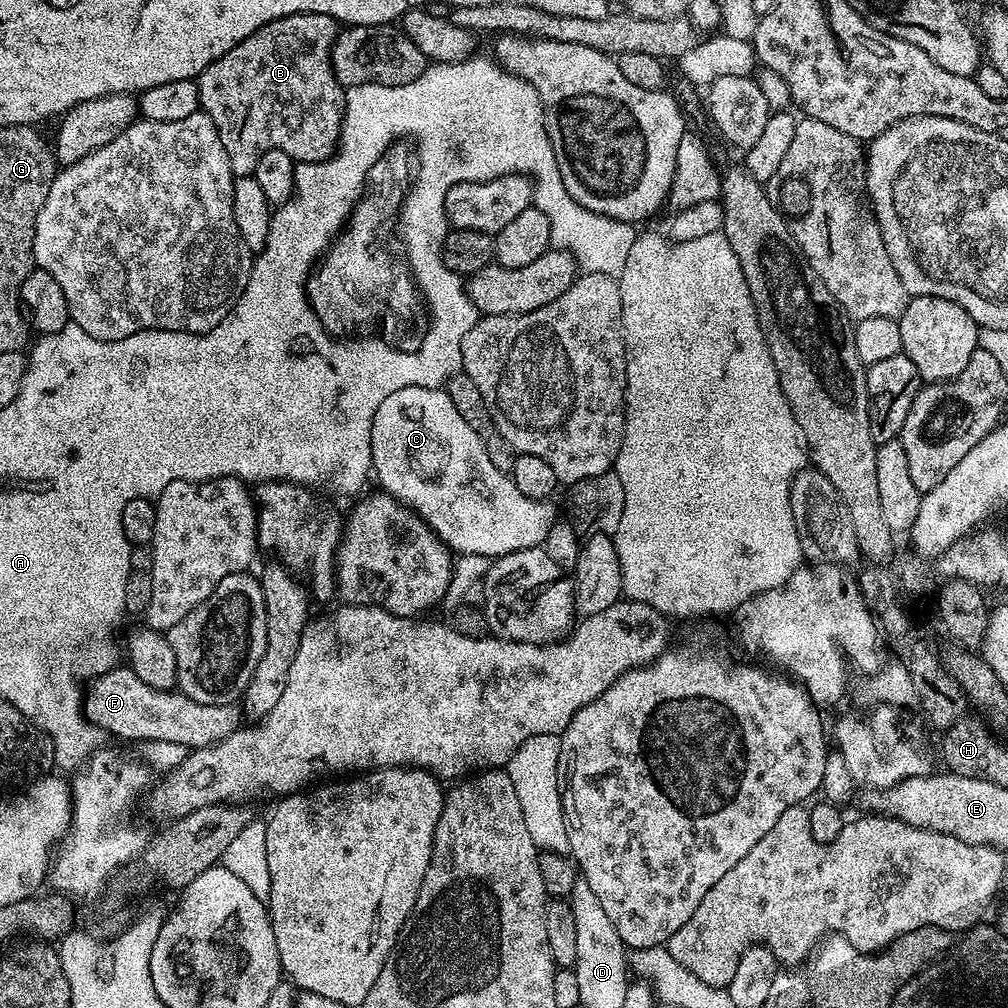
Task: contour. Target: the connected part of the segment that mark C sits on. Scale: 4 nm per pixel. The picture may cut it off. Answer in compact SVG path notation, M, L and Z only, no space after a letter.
M415 387L394 390L394 394L390 394L390 398L386 398L386 402L382 402L382 406L378 406L378 410L372 419L372 472L374 473L374 480L376 476L377 482L380 483L377 485L383 491L387 492L389 496L396 497L401 504L407 506L413 513L418 514L420 519L456 554L466 556L482 554L489 558L499 558L523 548L535 548L543 545L550 526L558 516L558 513L548 505L547 499L531 500L526 498L522 494L522 490L518 490L518 486L514 486L511 475L498 470L498 466L494 466L494 462L490 462L482 438L478 438L478 434L474 434L474 430L470 430L466 418L462 418L462 414L458 414L458 409L454 407L454 402L449 398L447 391L440 388Z

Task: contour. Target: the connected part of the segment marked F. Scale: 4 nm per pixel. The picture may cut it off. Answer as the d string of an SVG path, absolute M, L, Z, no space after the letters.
M117 666L105 676L96 677L89 688L92 689L89 692L87 689L82 704L88 719L101 732L120 740L178 742L178 746L189 750L210 748L237 731L242 721L241 709L235 703L207 704L194 702L194 698L179 690L159 692L146 686L146 682L142 682L142 678L127 666Z

